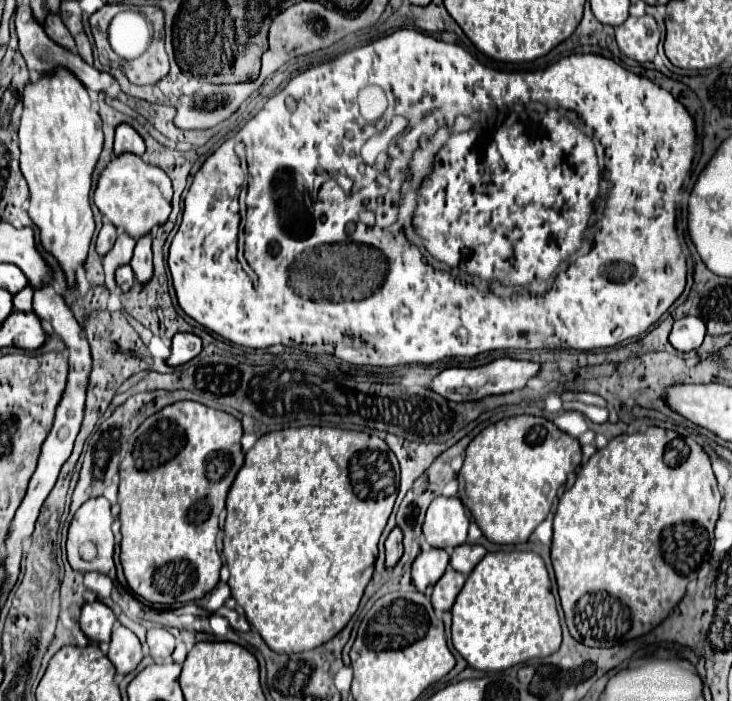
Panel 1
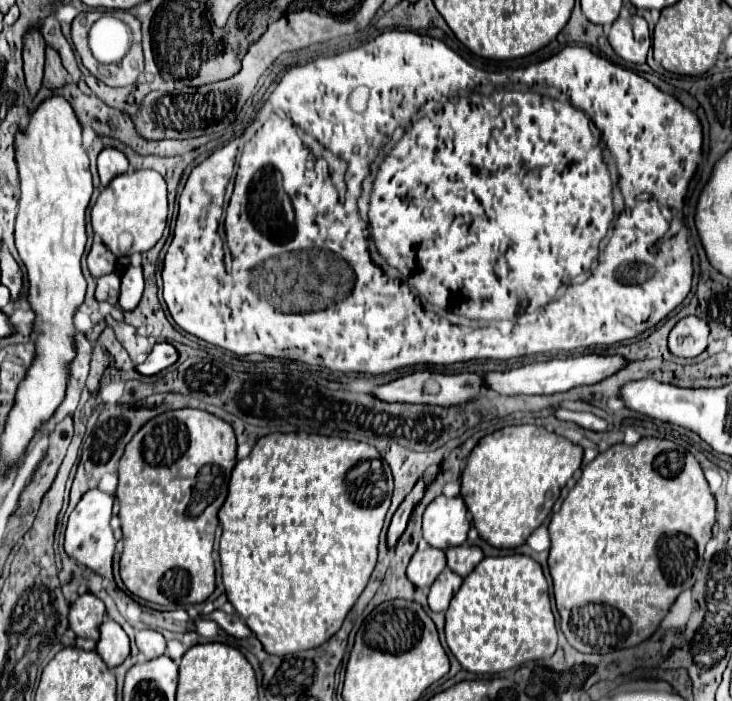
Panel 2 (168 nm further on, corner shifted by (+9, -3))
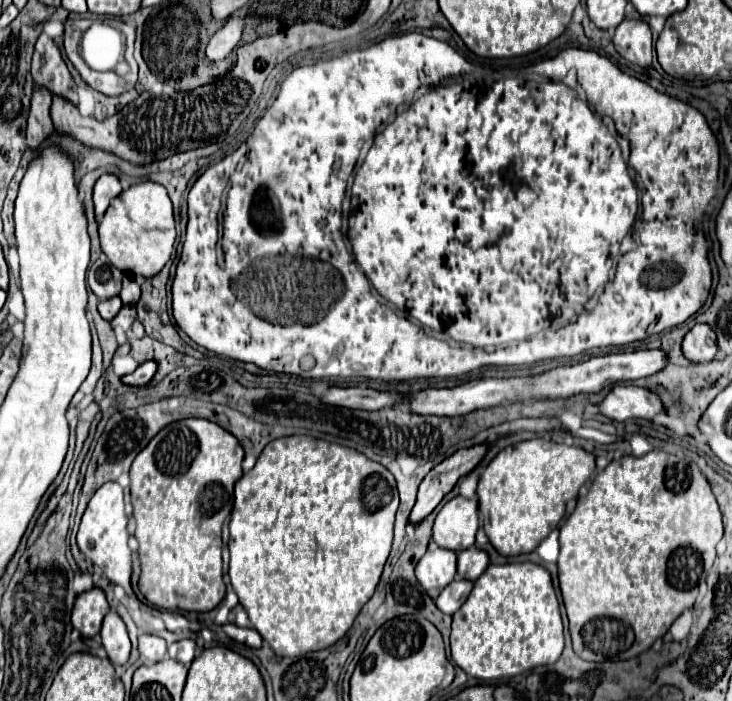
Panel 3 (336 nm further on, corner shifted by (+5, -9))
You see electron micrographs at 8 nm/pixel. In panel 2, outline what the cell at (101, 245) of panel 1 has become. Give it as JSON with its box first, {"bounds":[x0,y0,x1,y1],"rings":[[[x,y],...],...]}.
{"bounds":[86,239,116,279],"rings":[[[100,239],[94,241],[86,261],[88,261],[88,271],[94,279],[98,279],[102,275],[108,275],[116,269],[116,257],[108,251],[108,247]]]}

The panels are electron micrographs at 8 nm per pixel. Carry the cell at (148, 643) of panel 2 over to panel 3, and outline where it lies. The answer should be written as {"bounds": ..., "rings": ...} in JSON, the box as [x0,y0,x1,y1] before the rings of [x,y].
{"bounds":[138,633,168,663],"rings":[[[140,633],[138,635],[138,651],[150,663],[156,663],[156,661],[168,657],[168,653],[166,653],[166,641],[162,637],[148,635],[148,633]]]}

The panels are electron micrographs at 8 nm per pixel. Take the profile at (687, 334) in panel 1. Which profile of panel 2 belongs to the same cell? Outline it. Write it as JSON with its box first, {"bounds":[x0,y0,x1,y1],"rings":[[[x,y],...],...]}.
{"bounds":[668,317,708,359],"rings":[[[698,317],[680,319],[670,331],[668,347],[674,355],[694,359],[708,347],[708,323]]]}

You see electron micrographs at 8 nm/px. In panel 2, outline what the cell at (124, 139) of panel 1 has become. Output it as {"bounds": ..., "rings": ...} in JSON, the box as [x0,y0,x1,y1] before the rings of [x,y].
{"bounds":[98,149,128,187],"rings":[[[104,149],[98,155],[98,175],[100,175],[100,187],[108,187],[108,183],[126,173],[128,169],[128,159],[124,153],[116,151],[116,149]]]}

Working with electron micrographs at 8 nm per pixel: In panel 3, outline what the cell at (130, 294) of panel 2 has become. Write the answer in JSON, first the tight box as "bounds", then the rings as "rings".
{"bounds":[110,305,136,331],"rings":[[[122,305],[120,313],[110,323],[112,323],[112,327],[122,327],[124,331],[128,331],[132,327],[134,319],[136,319],[136,305]]]}

